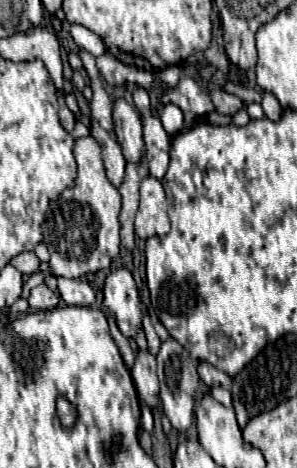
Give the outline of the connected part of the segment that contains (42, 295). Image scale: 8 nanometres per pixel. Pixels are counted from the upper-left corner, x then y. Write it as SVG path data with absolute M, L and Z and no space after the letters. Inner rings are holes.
M45 284L35 286L29 294L29 306L33 310L53 310L57 304L59 304L59 296L53 290L49 290Z

